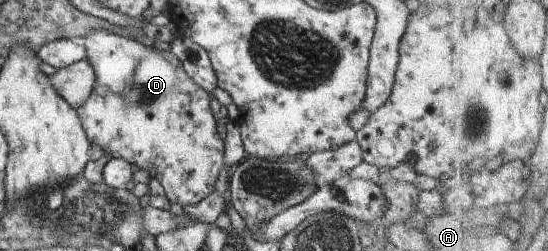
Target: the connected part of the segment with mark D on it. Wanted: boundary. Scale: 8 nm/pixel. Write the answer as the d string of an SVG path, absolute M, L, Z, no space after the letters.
M103 27L99 30L95 29L90 34L84 37L83 45L86 47L87 61L91 62L93 66L96 80L94 83L93 91L87 98L87 101L76 108L79 114L83 129L89 141L101 145L105 153L111 153L112 158L121 158L128 161L135 170L146 169L149 171L150 176L159 179L161 185L164 187L165 195L172 204L181 204L186 209L200 202L204 197L207 197L213 190L216 189L216 181L224 166L224 141L217 132L217 124L220 124L216 115L216 105L213 95L199 87L191 76L185 71L180 59L171 51L160 51L153 46L147 46L141 42L133 41L124 36L117 36L108 32Z

